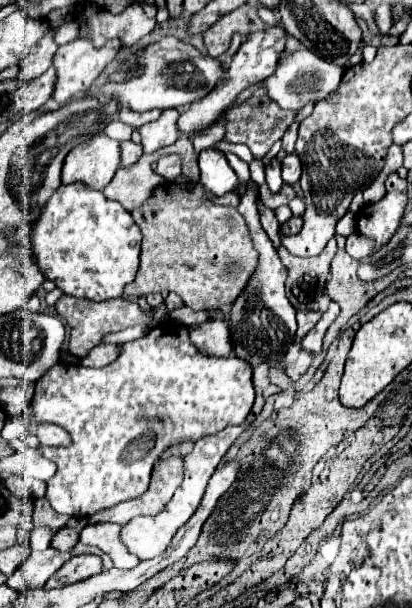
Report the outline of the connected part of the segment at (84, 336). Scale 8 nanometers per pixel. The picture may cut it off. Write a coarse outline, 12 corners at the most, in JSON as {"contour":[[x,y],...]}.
{"contour":[[64,294],[56,312],[76,358],[110,332],[160,324],[164,304],[146,316],[136,300],[92,302]]}

